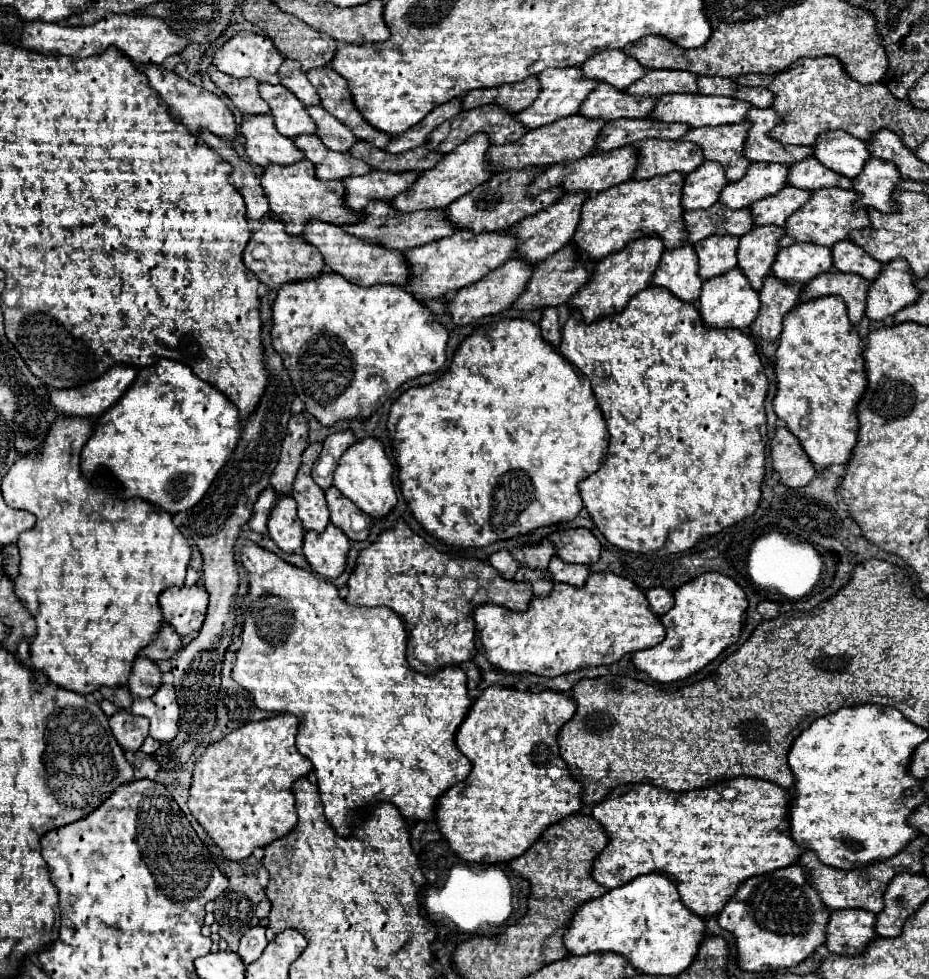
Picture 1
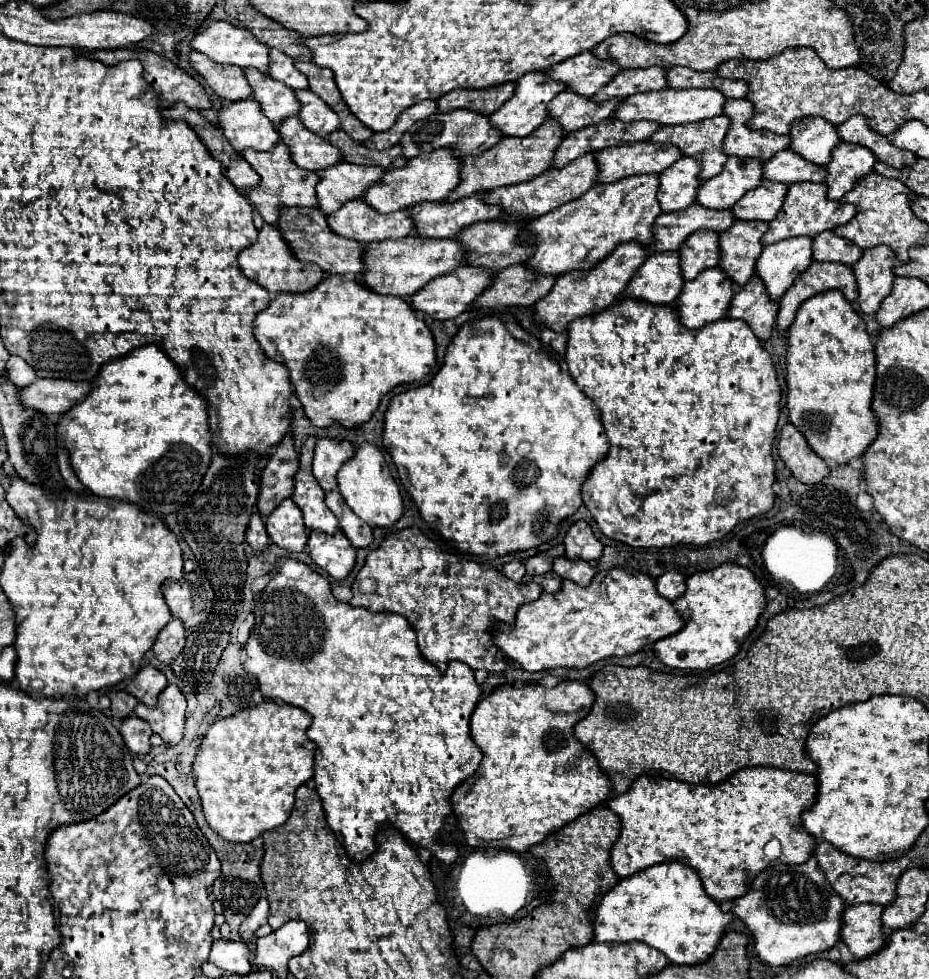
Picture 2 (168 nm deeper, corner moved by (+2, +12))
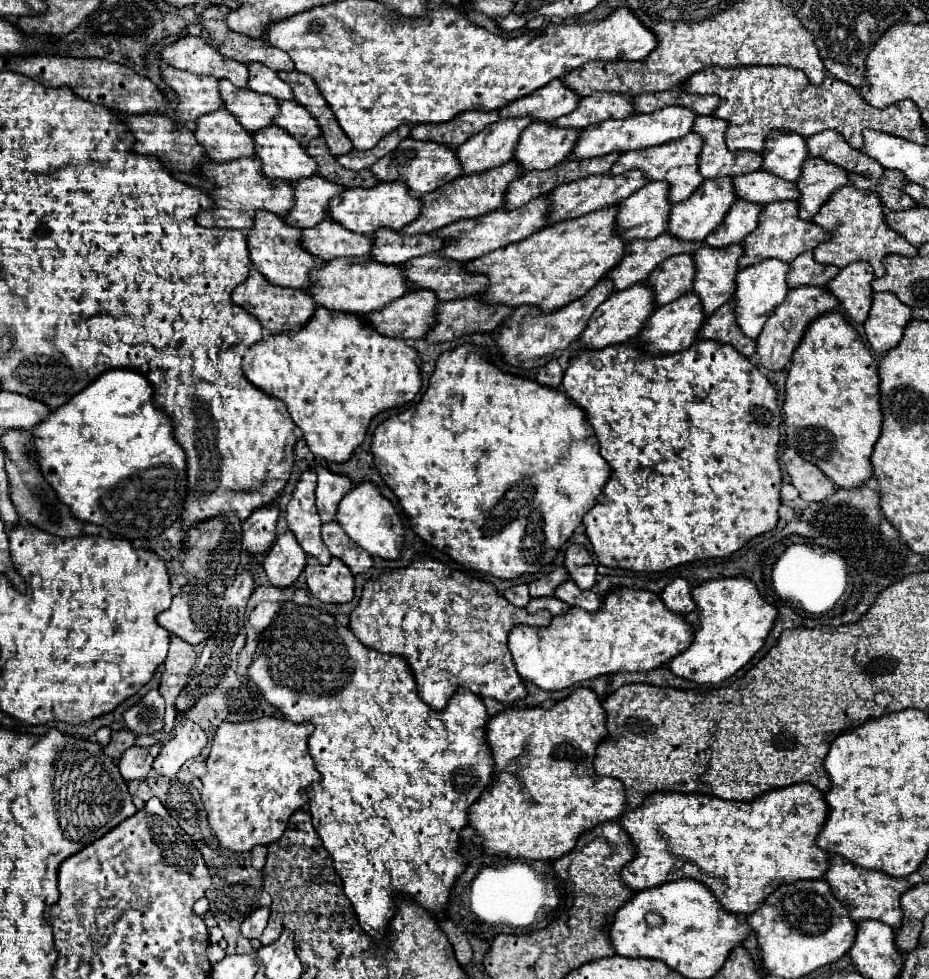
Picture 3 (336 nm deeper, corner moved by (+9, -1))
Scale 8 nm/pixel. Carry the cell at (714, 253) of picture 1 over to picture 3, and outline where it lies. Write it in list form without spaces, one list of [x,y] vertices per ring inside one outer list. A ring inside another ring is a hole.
[[[690,253],[672,255],[664,263],[660,263],[660,267],[656,267],[656,271],[652,271],[652,275],[648,275],[646,279],[648,285],[654,289],[656,307],[672,303],[680,295],[692,291],[694,273],[696,269]]]

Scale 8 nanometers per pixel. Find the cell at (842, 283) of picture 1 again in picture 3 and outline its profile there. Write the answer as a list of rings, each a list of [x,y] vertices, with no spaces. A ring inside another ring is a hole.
[[[796,287],[790,289],[784,303],[774,309],[774,313],[768,317],[760,337],[756,339],[756,353],[758,353],[758,365],[770,369],[770,371],[782,371],[794,349],[798,347],[808,323],[812,323],[816,317],[822,317],[828,311],[834,311],[838,307],[838,301],[824,289],[824,287]]]

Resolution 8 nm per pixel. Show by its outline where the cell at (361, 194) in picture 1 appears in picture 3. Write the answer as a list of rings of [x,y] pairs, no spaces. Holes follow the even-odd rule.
[[[318,175],[300,179],[292,183],[292,187],[294,187],[294,205],[284,215],[284,221],[300,229],[314,227],[316,223],[326,219],[328,201],[344,191],[344,187],[336,187],[336,183],[328,183]]]

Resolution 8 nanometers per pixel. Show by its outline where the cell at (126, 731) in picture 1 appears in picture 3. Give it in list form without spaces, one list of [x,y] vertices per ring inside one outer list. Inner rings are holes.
[[[134,745],[130,751],[124,751],[118,769],[126,781],[146,781],[152,773],[152,761],[154,757],[148,753],[148,749]]]

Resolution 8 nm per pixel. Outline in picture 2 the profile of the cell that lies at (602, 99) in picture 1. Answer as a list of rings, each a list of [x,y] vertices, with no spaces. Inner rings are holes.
[[[563,90],[549,102],[549,116],[555,118],[565,132],[575,132],[579,128],[599,124],[611,116],[611,110],[619,104],[621,98],[611,98],[607,102],[591,102],[573,90]]]

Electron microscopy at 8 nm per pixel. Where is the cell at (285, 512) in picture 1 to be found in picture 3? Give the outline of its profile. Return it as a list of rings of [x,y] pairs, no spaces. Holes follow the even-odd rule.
[[[292,531],[278,535],[276,543],[264,557],[262,567],[266,571],[270,585],[280,589],[290,587],[300,577],[300,573],[306,567],[306,555],[298,545],[296,537],[292,535]]]

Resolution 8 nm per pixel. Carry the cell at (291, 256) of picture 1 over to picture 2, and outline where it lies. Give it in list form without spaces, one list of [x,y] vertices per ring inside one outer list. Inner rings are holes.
[[[265,224],[259,230],[255,244],[241,250],[239,266],[241,266],[243,274],[247,274],[247,278],[255,280],[259,286],[263,286],[269,292],[311,290],[315,286],[315,282],[319,282],[319,278],[323,278],[323,272],[319,270],[319,266],[315,266],[313,262],[309,264],[309,262],[301,262],[299,258],[295,258],[295,254],[287,246],[287,240],[283,240],[283,234],[279,234],[277,226],[271,226],[271,224]]]

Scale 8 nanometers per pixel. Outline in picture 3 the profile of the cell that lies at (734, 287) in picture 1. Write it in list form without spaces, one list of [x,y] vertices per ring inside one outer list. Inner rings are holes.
[[[686,293],[684,297],[668,305],[656,307],[656,311],[652,313],[652,319],[648,319],[648,327],[640,331],[640,337],[636,337],[636,343],[644,343],[650,355],[670,355],[676,351],[684,351],[684,347],[690,347],[696,341],[702,323],[704,323],[704,313],[702,313],[698,295]]]

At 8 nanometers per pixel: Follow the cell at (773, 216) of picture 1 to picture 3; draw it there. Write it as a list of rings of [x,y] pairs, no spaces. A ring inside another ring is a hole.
[[[736,199],[728,209],[724,221],[716,231],[706,237],[706,245],[710,247],[728,247],[734,243],[742,243],[744,237],[758,227],[758,215],[762,207],[756,203],[746,203],[744,199]]]

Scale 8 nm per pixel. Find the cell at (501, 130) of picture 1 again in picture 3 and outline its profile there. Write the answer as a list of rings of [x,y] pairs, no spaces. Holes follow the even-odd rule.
[[[412,137],[400,141],[400,145],[394,151],[390,151],[388,155],[384,155],[380,161],[376,161],[370,167],[370,171],[374,173],[374,177],[378,181],[406,183],[406,187],[410,187],[412,197],[420,197],[424,193],[436,191],[436,187],[442,187],[444,183],[462,175],[462,167],[454,155],[454,149],[440,147],[438,143],[432,143],[432,141],[416,141]]]

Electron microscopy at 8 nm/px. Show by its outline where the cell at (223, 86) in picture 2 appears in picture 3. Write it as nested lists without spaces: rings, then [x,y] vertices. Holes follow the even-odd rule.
[[[168,65],[160,69],[160,77],[178,97],[176,115],[182,123],[196,121],[200,115],[212,113],[222,107],[218,81],[212,77],[192,75],[188,71],[178,71]]]

